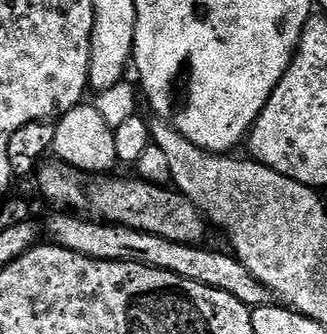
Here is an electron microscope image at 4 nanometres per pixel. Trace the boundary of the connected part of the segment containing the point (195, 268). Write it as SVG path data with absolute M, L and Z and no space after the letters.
M75 213L52 214L56 215L48 219L48 235L52 238L49 240L57 247L65 247L91 259L130 261L169 271L178 277L186 277L186 281L198 281L202 285L210 285L210 289L222 289L222 293L230 293L230 297L238 297L242 305L253 309L263 307L269 302L268 288L252 276L250 269L246 269L246 265L242 265L235 254L227 250L226 252L211 251L208 245L186 245L166 241L166 237L158 237L154 233L142 233L138 229L113 223L99 223L97 219L86 219Z

